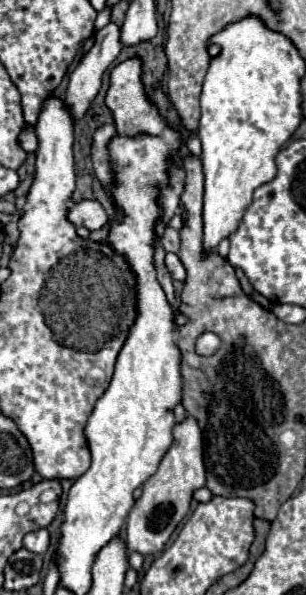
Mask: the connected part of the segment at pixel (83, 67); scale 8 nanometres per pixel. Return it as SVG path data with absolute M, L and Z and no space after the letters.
M109 23L97 31L93 47L81 57L77 67L69 77L69 87L65 95L65 103L75 119L83 117L101 89L101 77L105 69L115 61L121 53L121 27L117 23Z

